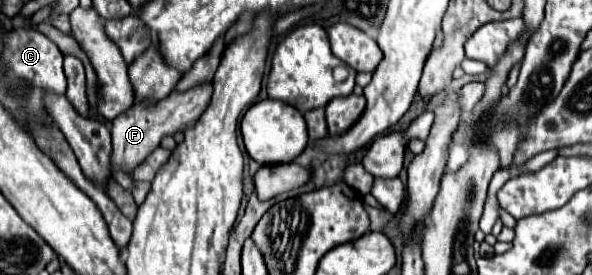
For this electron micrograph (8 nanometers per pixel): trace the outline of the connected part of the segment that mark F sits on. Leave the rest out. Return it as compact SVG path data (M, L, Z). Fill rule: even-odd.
M207 83L207 87L191 87L191 91L183 91L183 95L175 95L173 91L167 99L155 103L155 107L147 107L147 103L143 103L143 107L131 107L129 111L121 113L111 127L113 137L111 167L131 173L155 147L159 147L165 135L173 135L175 131L183 131L187 125L195 123L195 119L199 119L199 115L207 109L211 93L213 85Z

